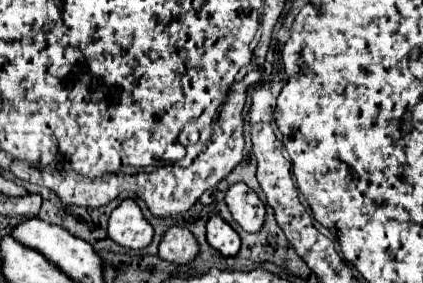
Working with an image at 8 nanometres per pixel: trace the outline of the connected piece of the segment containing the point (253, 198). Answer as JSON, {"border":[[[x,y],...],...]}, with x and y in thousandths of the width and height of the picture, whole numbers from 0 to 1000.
{"border":[[[556,647],[532,682],[537,731],[551,760],[551,774],[579,809],[579,816],[612,816],[626,774],[626,724],[612,703],[612,689],[579,647]]]}

